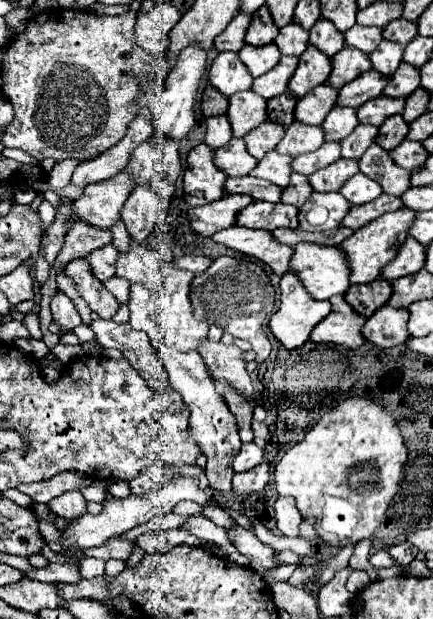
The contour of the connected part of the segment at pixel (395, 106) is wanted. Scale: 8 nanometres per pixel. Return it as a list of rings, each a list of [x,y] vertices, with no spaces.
[[[394,97],[372,99],[358,109],[358,121],[380,127],[390,115],[402,113],[404,105],[406,105],[406,99],[394,99]]]

